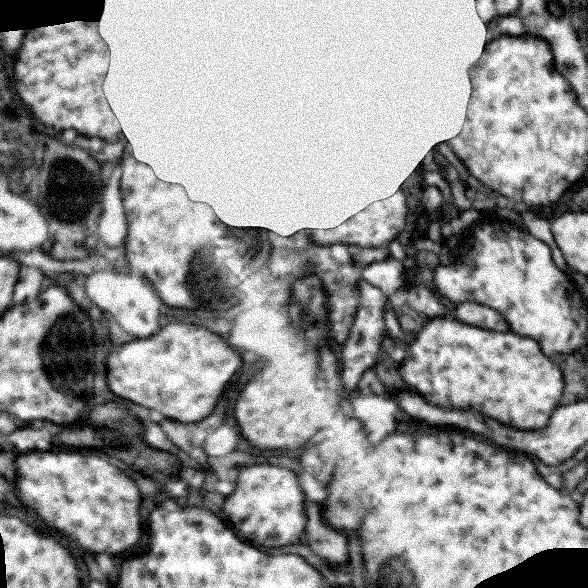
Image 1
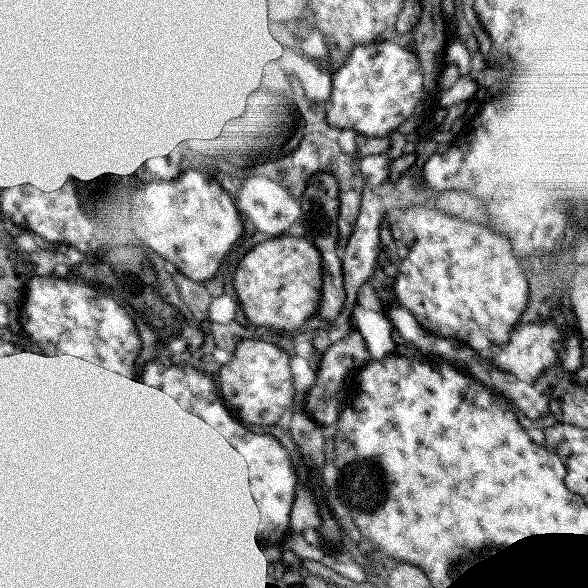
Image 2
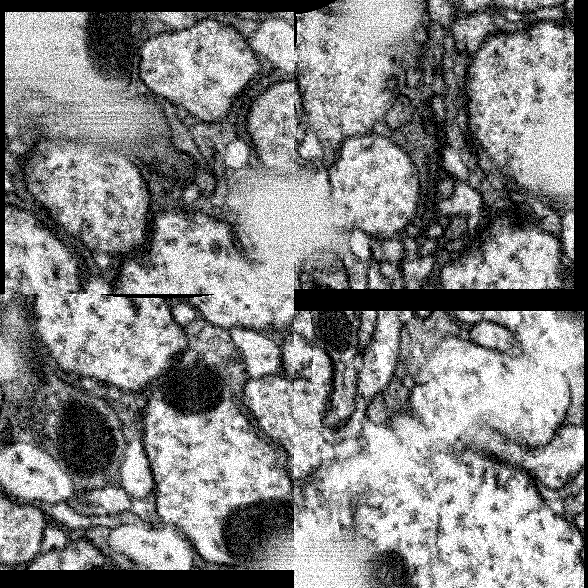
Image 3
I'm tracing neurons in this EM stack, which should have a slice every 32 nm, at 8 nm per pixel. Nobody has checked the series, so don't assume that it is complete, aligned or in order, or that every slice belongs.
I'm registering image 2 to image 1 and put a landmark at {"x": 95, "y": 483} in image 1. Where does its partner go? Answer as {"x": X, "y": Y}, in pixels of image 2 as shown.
{"x": 103, "y": 324}

